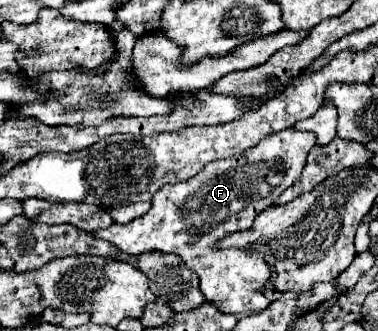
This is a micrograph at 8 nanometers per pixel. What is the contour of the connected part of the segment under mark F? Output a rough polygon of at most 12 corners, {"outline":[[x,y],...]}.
{"outline":[[296,129],[162,187],[112,223],[126,255],[170,251],[220,311],[264,311],[270,267],[252,227],[302,173],[316,135]]}

